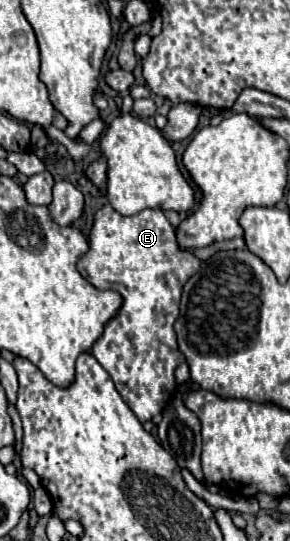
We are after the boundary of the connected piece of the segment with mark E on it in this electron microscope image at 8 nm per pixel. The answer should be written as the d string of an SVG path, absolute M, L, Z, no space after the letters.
M111 204L95 212L93 228L89 234L89 250L77 262L77 270L99 290L115 290L121 294L123 304L119 312L105 324L103 334L91 348L91 354L109 372L115 382L117 392L135 412L141 422L157 416L175 392L175 368L185 362L177 348L177 336L173 322L179 316L179 298L185 282L199 270L201 262L193 252L181 252L175 238L175 228L165 218L163 210L143 210L135 216L121 216L111 208Z

